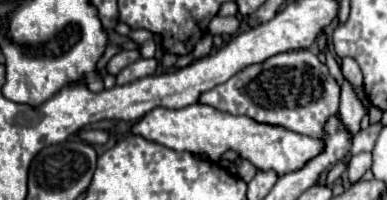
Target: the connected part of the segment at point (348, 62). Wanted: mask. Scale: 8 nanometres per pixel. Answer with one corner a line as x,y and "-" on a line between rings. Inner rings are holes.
342,58
340,60
340,68
342,68
342,74
354,84
354,86
362,86
362,70
358,68
356,60
354,58

